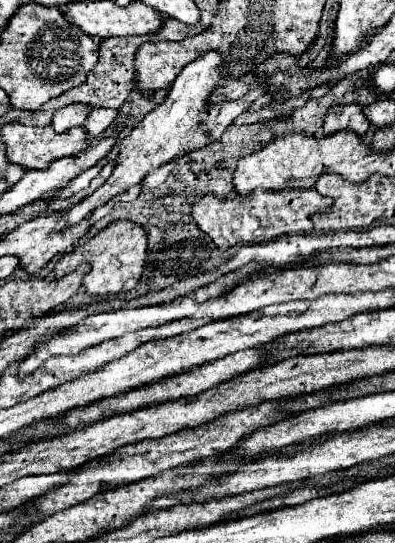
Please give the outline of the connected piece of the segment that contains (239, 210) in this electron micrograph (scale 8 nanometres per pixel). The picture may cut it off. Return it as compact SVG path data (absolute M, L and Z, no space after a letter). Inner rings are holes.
M286 189L286 193L256 191L246 201L240 197L220 201L212 195L206 195L192 205L192 217L196 225L214 241L220 251L228 251L238 243L266 243L280 235L308 233L312 231L310 215L326 211L330 211L330 201L326 201L326 197L318 197L314 189Z

